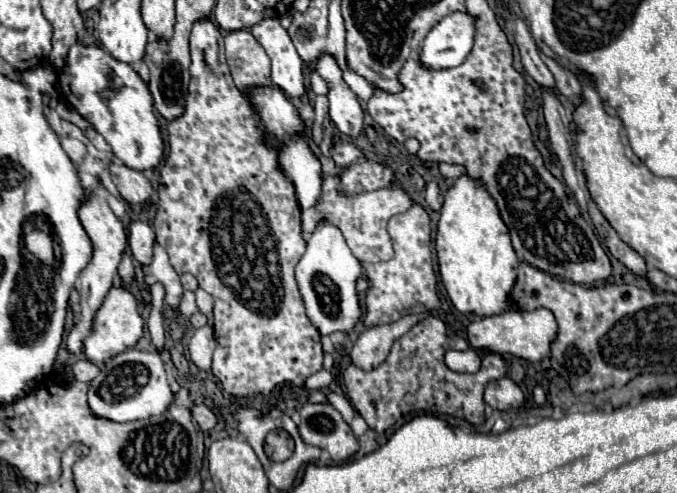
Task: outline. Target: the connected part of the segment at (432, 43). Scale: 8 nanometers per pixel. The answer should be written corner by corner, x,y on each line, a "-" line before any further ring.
454,12
438,22
424,38
418,58
428,70
460,66
474,44
474,18
468,12

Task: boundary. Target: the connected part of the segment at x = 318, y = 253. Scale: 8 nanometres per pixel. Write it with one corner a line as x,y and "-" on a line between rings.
320,222
320,226
312,232
308,240
304,256
296,266
296,282
306,306
306,314
320,334
350,332
360,320
362,310
356,292
356,280
360,274
360,262
352,256
350,248
346,246
342,232
328,222

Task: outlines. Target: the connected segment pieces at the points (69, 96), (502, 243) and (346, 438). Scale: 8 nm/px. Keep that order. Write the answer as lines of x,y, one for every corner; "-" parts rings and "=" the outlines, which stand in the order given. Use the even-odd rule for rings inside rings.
74,44
68,50
66,66
58,72
58,88
64,100
96,128
112,148
112,154
128,168
146,170
160,164
164,142
154,114
152,94
130,64
118,62
100,46
=
468,174
458,176
444,194
436,230
436,254
442,284
462,314
494,316
510,306
510,290
520,262
494,198
480,180
=
304,404
298,430
306,444
326,450
334,462
348,460
358,450
356,436
332,404

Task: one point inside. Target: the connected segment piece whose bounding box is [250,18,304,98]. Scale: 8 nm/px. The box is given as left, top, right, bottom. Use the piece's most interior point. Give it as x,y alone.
286,64

